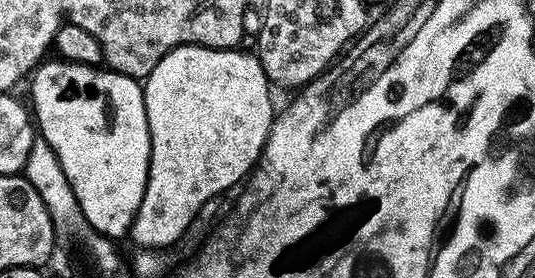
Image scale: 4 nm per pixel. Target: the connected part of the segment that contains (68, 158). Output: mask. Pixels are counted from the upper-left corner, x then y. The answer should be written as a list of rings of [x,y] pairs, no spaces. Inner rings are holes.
[[[53,59],[39,63],[28,80],[29,103],[37,131],[59,159],[72,193],[78,199],[83,221],[91,224],[97,235],[107,236],[115,242],[121,241],[121,236],[125,237],[134,224],[150,173],[150,127],[143,85],[131,76],[111,72],[102,66]]]

